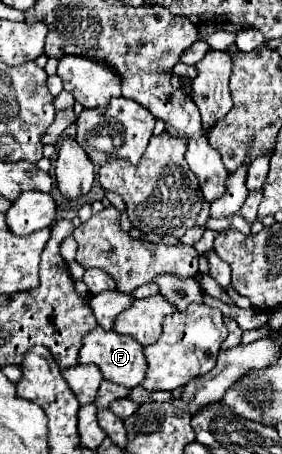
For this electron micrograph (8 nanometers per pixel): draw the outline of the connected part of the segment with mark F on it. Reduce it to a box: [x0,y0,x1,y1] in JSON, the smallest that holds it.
[79,325,147,389]

